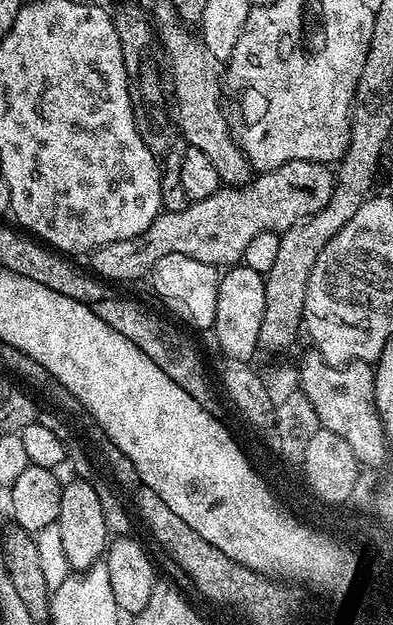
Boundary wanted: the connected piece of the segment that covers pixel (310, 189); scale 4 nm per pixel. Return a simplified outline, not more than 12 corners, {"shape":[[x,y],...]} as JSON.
{"shape":[[286,162],[222,186],[91,253],[105,282],[166,254],[236,266],[263,232],[318,214],[327,164]]}

